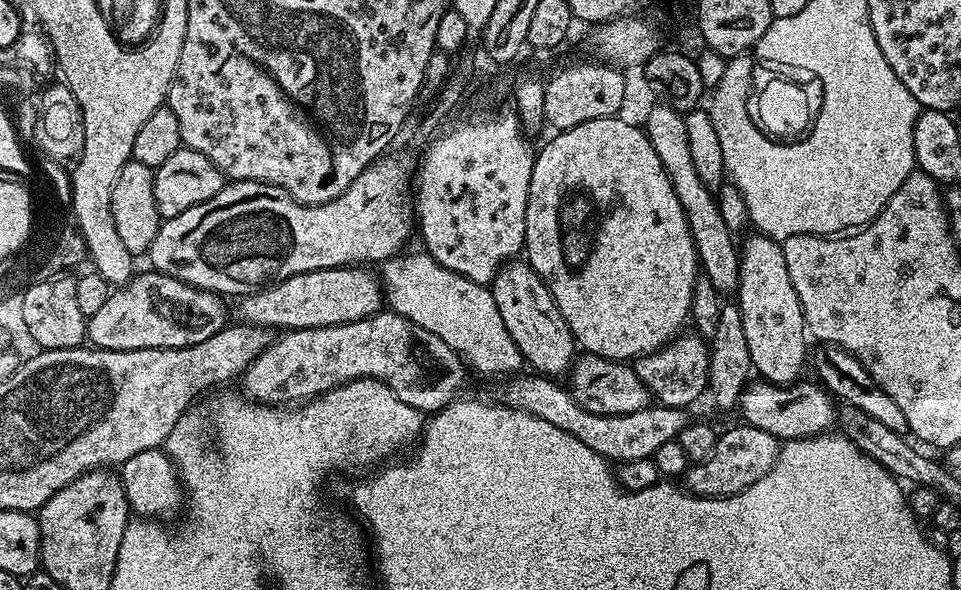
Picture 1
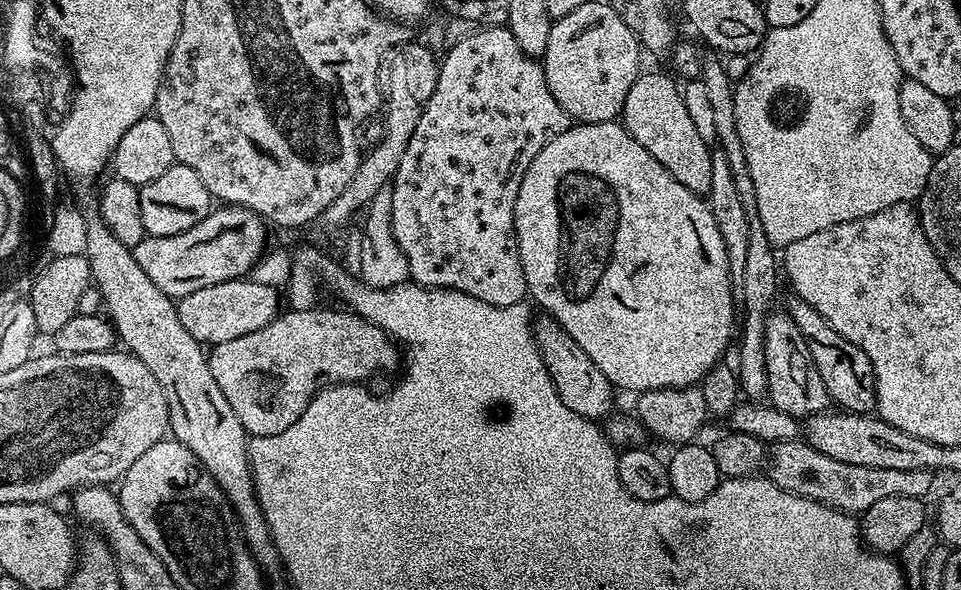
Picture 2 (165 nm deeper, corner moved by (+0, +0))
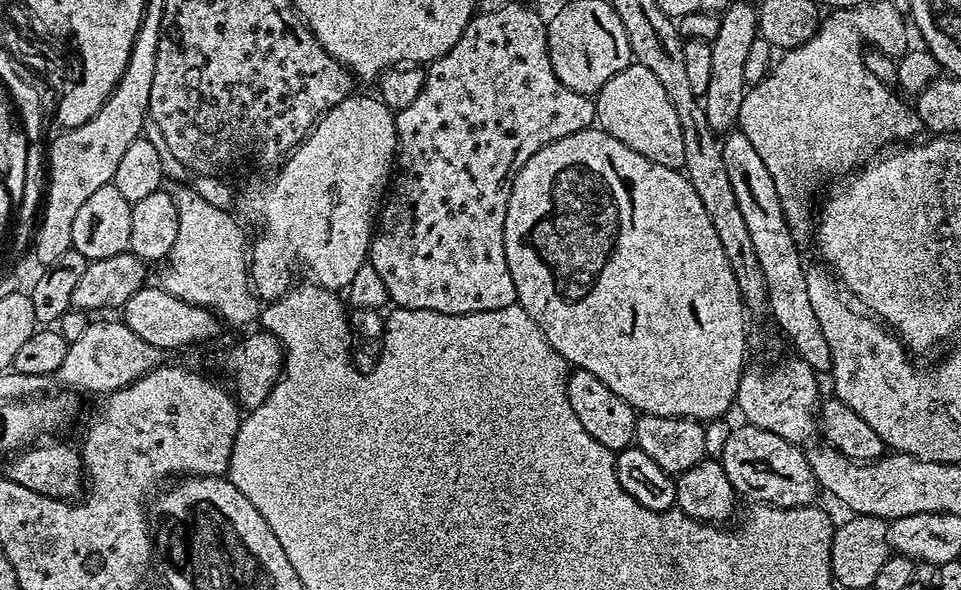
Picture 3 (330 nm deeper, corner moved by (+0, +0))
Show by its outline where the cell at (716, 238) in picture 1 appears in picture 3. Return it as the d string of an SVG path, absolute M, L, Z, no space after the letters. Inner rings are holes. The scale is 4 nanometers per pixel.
M635 62L627 64L602 86L594 99L596 124L603 132L618 138L622 146L638 150L642 158L658 162L658 166L683 169L686 149L682 142L682 122L678 122L678 114L674 114L674 106L670 106L670 94L666 94L662 82L658 82L646 66Z

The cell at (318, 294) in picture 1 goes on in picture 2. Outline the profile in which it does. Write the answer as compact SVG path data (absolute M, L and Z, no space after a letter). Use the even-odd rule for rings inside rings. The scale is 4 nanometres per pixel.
M241 278L194 290L194 294L179 297L175 305L178 322L186 326L187 332L199 344L211 346L230 342L230 338L242 338L242 334L254 334L254 330L262 330L262 326L280 315L282 296L275 287L262 285L253 278Z

